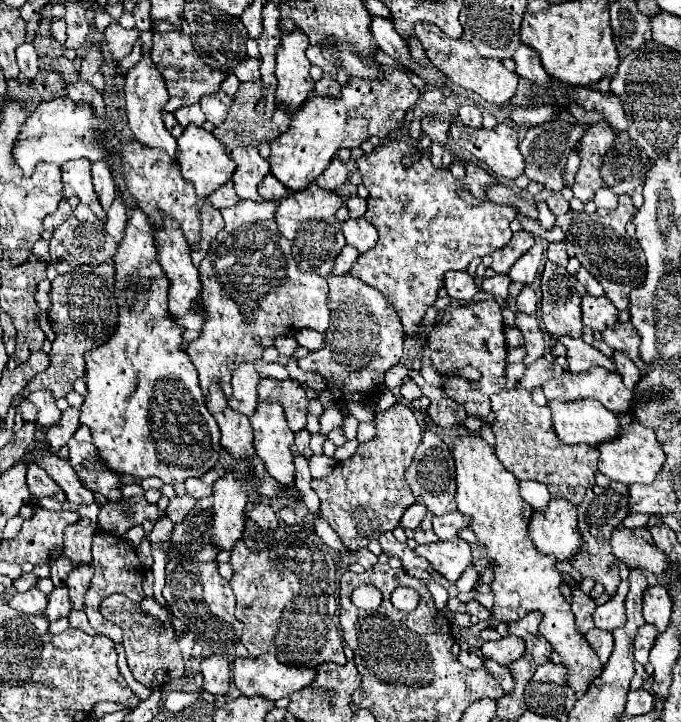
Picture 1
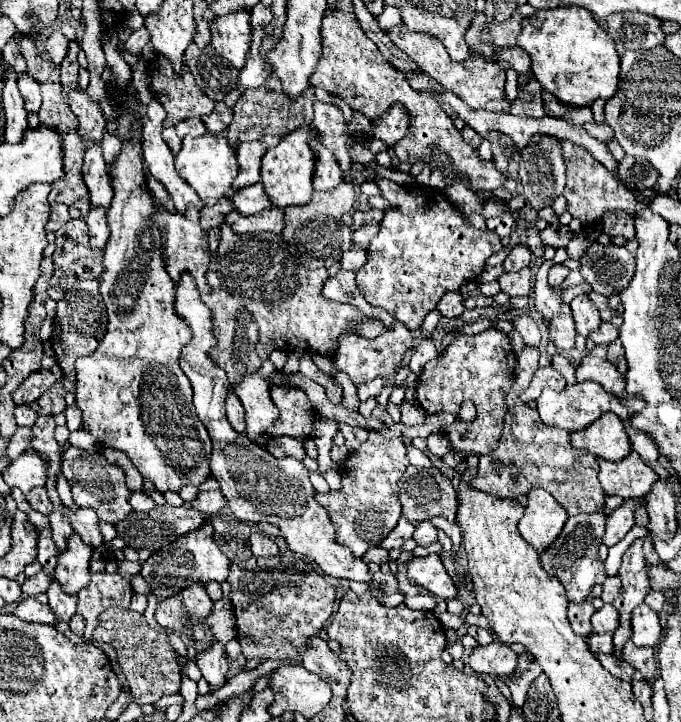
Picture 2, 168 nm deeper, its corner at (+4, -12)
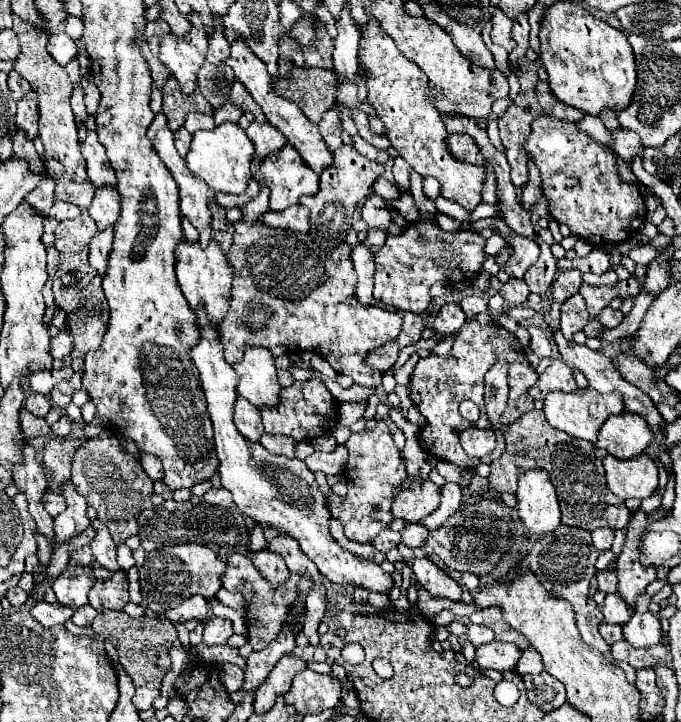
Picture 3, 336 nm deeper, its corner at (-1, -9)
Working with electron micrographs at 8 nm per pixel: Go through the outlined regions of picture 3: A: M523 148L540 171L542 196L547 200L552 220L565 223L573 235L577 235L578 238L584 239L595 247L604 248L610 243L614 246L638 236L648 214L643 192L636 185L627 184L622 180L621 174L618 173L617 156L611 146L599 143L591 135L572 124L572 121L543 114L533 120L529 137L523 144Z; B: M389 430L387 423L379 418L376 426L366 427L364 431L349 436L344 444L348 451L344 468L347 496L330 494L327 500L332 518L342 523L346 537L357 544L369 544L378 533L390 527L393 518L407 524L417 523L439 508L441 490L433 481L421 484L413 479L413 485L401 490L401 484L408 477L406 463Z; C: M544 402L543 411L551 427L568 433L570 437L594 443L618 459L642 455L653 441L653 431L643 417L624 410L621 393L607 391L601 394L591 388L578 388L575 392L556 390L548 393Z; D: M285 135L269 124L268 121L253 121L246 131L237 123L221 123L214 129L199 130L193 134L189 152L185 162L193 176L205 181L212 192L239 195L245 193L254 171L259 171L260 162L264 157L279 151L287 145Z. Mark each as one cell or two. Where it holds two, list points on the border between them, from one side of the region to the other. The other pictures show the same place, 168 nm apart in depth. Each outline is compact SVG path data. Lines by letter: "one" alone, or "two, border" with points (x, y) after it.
A: one
B: two, border (402, 491), (390, 504), (390, 512), (393, 517)
C: two, border (624, 410), (610, 415), (604, 421), (598, 430), (595, 443)
D: two, border (246, 131), (245, 134), (252, 142), (254, 149), (253, 171)

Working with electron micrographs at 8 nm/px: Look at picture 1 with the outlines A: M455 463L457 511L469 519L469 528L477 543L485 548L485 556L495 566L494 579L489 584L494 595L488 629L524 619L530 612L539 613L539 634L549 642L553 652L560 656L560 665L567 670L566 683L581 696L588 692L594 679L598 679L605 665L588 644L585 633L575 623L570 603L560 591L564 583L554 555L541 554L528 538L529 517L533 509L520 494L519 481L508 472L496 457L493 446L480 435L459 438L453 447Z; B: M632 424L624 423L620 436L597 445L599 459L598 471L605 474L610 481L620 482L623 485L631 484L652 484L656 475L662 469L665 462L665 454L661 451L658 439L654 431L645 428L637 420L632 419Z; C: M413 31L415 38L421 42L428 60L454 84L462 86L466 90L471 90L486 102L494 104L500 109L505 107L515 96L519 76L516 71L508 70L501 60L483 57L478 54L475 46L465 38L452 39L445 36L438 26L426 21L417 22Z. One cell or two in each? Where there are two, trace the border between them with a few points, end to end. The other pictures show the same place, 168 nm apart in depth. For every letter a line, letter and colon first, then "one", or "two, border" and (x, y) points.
A: one
B: one
C: one

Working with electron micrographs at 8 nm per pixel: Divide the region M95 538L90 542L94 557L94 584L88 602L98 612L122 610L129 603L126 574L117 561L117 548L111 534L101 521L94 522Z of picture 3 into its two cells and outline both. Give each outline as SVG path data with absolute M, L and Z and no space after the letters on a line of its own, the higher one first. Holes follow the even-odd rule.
M96 520L94 522L94 529L96 529L96 535L90 542L94 561L109 571L118 572L120 570L124 572L117 561L116 545L105 525L101 521Z
M96 561L92 568L94 584L88 594L88 602L91 606L98 612L125 609L130 601L127 592L129 583L125 572L109 571L97 564Z

